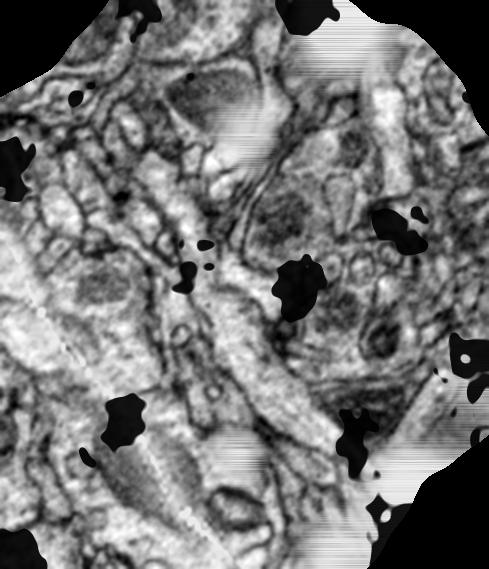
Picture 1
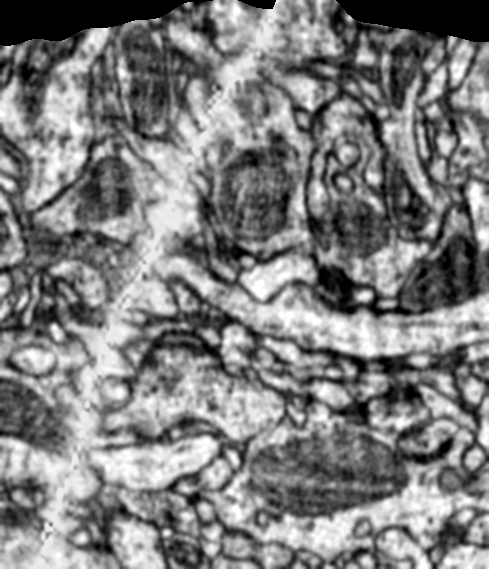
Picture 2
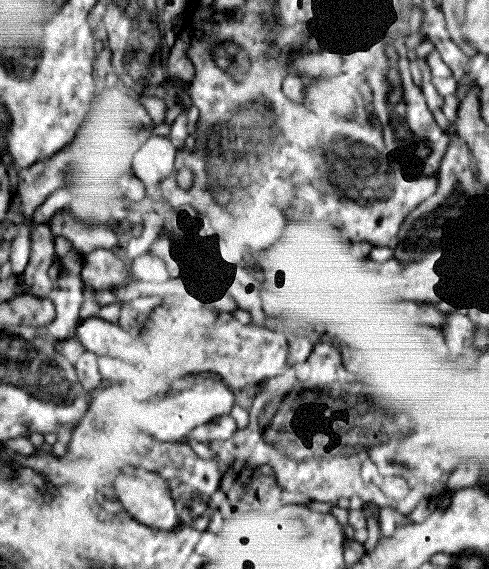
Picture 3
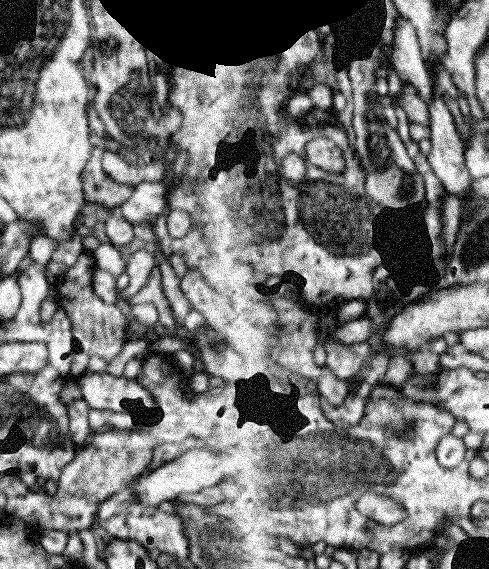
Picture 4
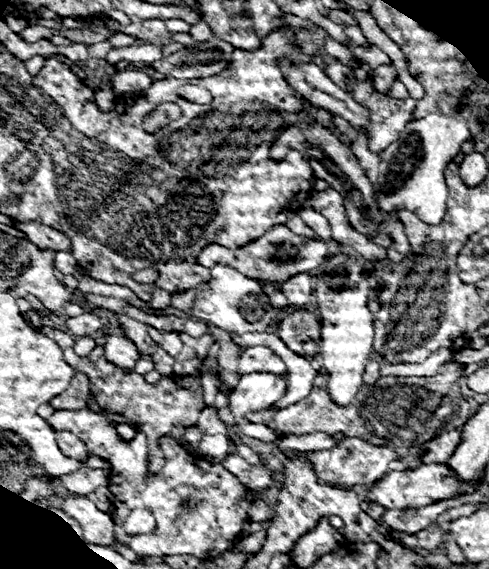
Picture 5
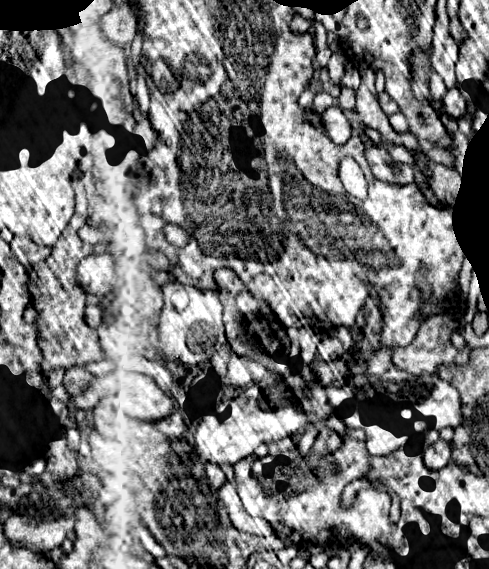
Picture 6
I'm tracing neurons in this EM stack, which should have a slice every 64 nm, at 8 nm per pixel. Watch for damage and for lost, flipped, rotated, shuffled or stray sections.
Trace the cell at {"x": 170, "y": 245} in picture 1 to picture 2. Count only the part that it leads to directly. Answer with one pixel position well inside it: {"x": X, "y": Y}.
{"x": 189, "y": 305}

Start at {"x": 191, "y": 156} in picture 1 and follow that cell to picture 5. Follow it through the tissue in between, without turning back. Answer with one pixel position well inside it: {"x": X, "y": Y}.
{"x": 89, "y": 323}

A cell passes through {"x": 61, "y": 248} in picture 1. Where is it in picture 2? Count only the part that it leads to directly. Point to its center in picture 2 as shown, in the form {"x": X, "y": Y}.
{"x": 116, "y": 390}

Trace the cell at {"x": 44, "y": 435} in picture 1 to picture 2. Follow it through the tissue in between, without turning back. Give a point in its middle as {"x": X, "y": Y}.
{"x": 206, "y": 510}

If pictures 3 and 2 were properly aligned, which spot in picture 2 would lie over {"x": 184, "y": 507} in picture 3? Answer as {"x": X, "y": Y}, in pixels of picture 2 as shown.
{"x": 178, "y": 560}

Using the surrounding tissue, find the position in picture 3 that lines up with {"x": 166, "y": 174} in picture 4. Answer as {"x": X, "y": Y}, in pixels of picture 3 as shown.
{"x": 174, "y": 129}

